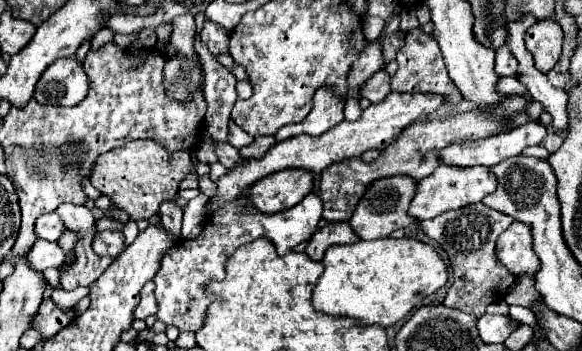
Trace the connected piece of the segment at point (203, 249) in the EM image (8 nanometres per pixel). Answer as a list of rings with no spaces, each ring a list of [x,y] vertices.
[[[240,195],[236,201],[224,205],[220,211],[208,217],[202,233],[196,239],[178,241],[174,249],[166,253],[166,259],[162,259],[162,267],[154,277],[154,293],[158,301],[156,317],[162,323],[174,325],[178,327],[178,331],[198,331],[198,327],[202,325],[204,311],[210,305],[210,297],[204,295],[206,281],[220,279],[224,275],[226,257],[230,257],[238,247],[252,243],[258,237],[268,237],[276,245],[278,255],[284,255],[298,243],[308,241],[322,219],[322,201],[318,195],[306,195],[298,205],[276,215],[264,215],[256,209],[244,213],[244,197],[246,195]]]

